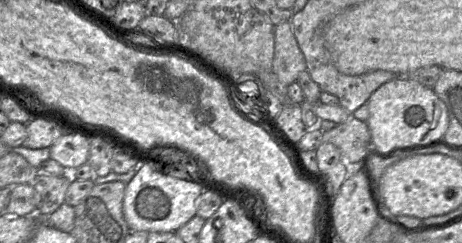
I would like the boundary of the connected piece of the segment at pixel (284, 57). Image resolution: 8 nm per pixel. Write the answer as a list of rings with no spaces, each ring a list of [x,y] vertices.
[[[289,21],[274,27],[275,45],[272,71],[279,81],[289,86],[306,70],[306,62]]]

